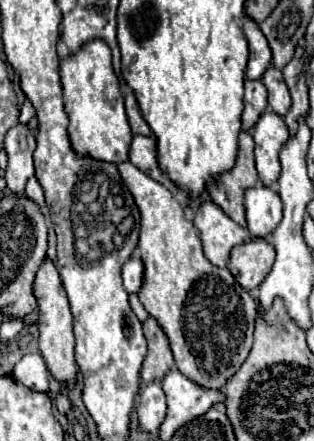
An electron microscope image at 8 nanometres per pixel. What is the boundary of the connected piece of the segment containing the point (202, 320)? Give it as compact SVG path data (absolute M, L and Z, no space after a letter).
M120 162L118 172L128 186L128 190L134 196L134 202L140 210L142 226L140 226L140 238L138 238L138 252L144 264L144 278L142 288L138 292L140 302L148 310L150 316L158 320L158 324L164 328L178 370L188 376L190 380L196 380L198 384L204 384L204 388L224 388L226 382L238 372L242 362L246 360L250 348L252 348L252 332L254 332L254 320L256 320L256 300L248 290L244 290L228 268L218 268L208 262L202 250L202 240L198 228L192 224L192 220L186 218L184 208L180 206L178 198L172 196L168 188L164 188L160 182L152 180L144 172L140 172L132 162Z

